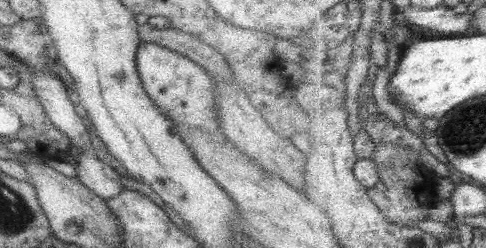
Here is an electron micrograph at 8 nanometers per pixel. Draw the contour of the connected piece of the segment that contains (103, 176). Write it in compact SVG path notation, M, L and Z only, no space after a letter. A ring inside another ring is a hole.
M92 152L82 154L77 162L78 180L97 196L107 200L115 198L125 189L116 170L99 160Z

